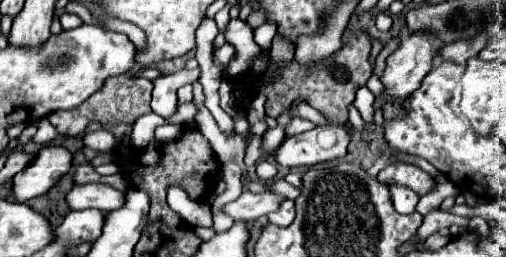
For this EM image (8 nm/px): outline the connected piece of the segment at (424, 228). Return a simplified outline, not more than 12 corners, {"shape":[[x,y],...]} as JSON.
{"shape":[[434,210],[424,216],[416,240],[426,240],[442,226],[470,224],[470,218]]}

